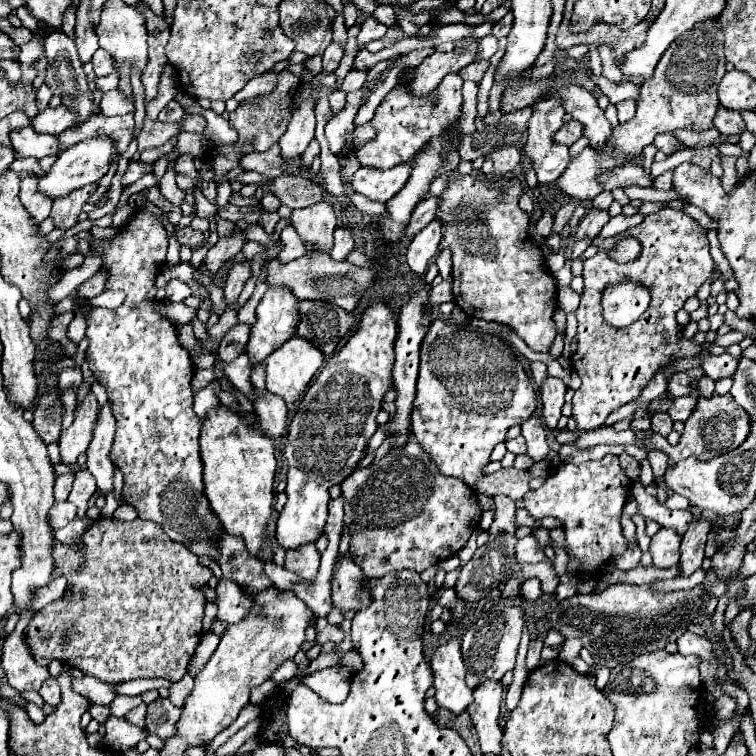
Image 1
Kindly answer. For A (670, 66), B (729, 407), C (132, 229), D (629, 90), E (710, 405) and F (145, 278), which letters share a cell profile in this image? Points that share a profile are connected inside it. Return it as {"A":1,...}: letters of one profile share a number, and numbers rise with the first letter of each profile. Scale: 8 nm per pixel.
{"A":1,"B":2,"C":3,"D":4,"E":2,"F":3}

